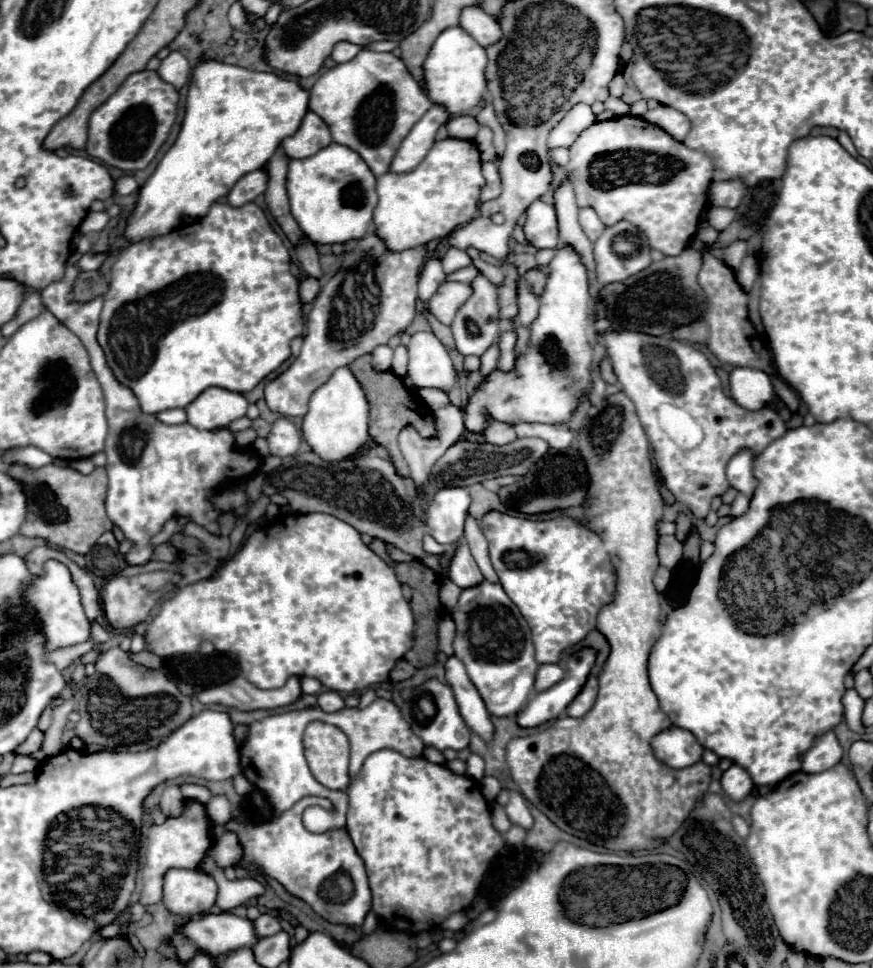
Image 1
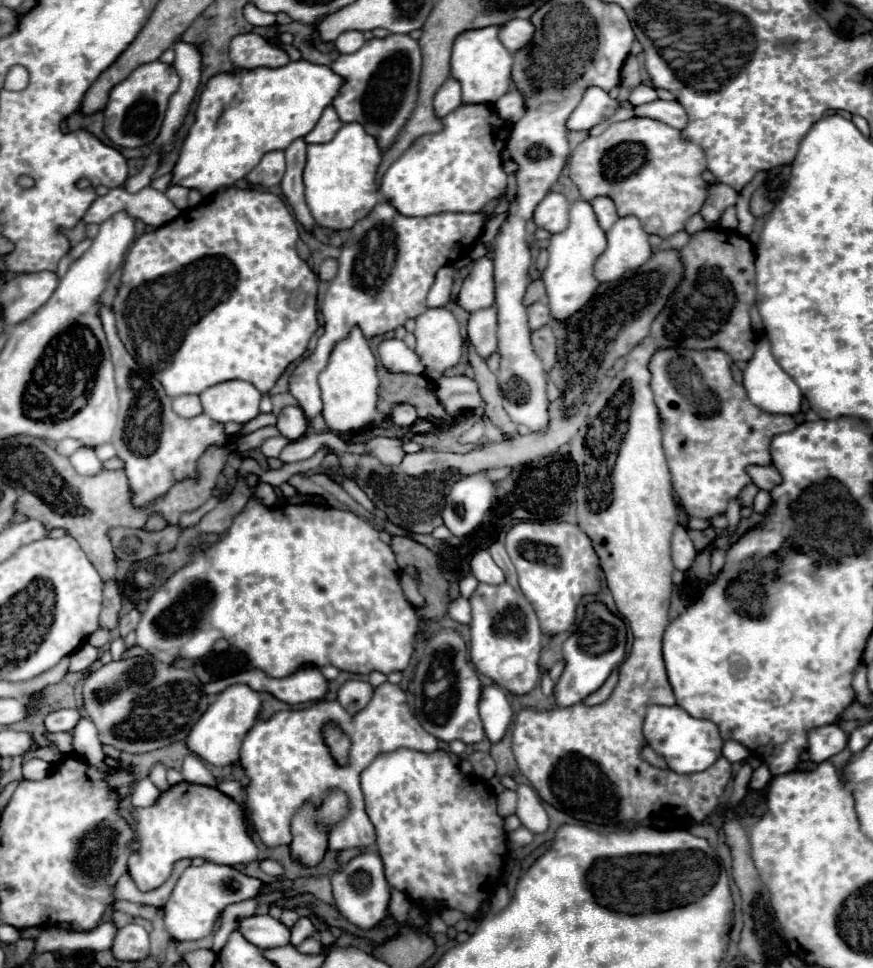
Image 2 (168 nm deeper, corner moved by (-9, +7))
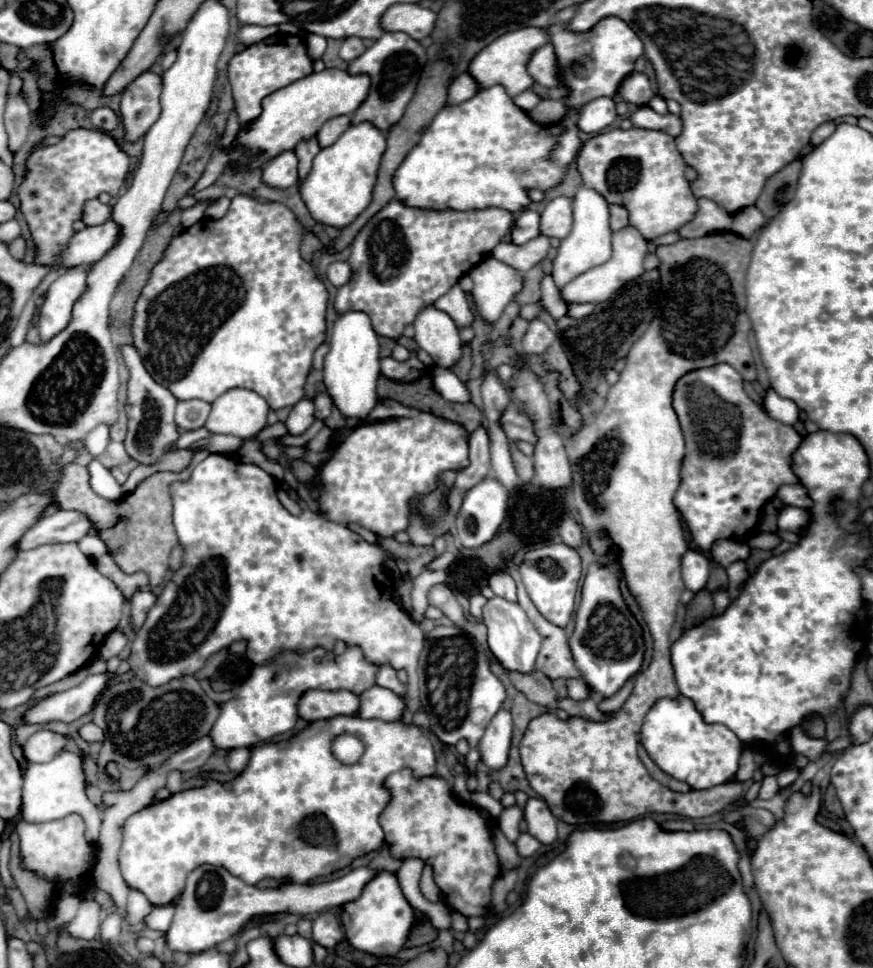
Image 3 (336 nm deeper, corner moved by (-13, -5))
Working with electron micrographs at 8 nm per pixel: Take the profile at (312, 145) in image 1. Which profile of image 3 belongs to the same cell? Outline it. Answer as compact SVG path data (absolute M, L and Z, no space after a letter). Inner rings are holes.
M342 115L342 117L334 117L328 119L322 129L318 131L318 145L320 147L330 147L332 143L336 143L336 139L350 127L350 115Z

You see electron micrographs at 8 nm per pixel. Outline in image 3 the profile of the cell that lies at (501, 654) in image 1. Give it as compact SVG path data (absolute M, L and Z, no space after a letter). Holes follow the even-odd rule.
M500 597L488 599L488 603L482 609L482 623L488 627L488 647L490 647L492 655L496 657L496 661L506 671L516 671L522 675L534 671L534 663L538 657L542 639L518 603L512 603L512 601L500 599Z

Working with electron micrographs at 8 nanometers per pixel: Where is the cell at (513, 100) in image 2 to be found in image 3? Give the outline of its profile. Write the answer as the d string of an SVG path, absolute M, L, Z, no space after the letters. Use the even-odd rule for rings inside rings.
M530 89L514 97L514 105L516 105L516 107L520 107L524 113L532 111L532 109L534 109L538 103L540 103L540 97L538 97L536 93L532 93Z

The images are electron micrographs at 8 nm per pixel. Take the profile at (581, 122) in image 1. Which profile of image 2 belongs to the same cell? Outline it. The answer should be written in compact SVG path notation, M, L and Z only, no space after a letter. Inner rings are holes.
M590 87L584 93L578 107L568 117L566 125L568 129L574 129L574 131L592 129L594 125L610 119L618 107L620 105L606 91L602 91L600 87Z

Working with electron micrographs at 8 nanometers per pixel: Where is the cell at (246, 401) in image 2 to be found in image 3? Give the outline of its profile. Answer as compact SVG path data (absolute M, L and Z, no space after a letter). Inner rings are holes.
M230 389L212 403L206 429L250 439L266 427L268 409L268 403L256 391Z

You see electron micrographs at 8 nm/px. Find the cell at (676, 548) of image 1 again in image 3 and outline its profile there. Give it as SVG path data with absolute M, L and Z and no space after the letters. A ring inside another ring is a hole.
M694 549L686 551L682 555L682 581L686 589L694 593L704 589L708 581L708 567L710 567L710 561L704 553L694 551Z

